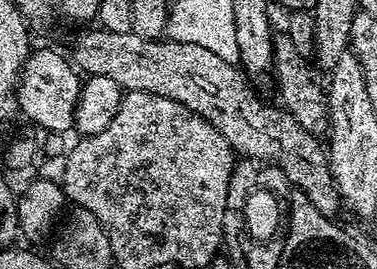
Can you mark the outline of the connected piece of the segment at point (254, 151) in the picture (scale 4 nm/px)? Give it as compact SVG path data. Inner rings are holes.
M95 30L82 32L72 43L71 62L85 76L110 77L110 81L114 81L125 92L145 91L186 105L186 109L198 113L198 117L214 125L214 129L222 133L222 137L237 156L245 160L259 161L264 165L274 165L285 175L293 188L303 191L304 196L314 205L314 209L318 209L318 213L336 217L336 214L342 211L340 194L328 164L325 144L317 136L302 129L302 125L298 125L298 121L294 121L294 117L288 111L279 106L276 108L268 103L262 103L256 97L257 92L250 86L243 70L236 63L222 61L222 57L210 53L210 49L202 49L202 45L178 43L167 37L147 39L138 37L131 30L122 33Z

